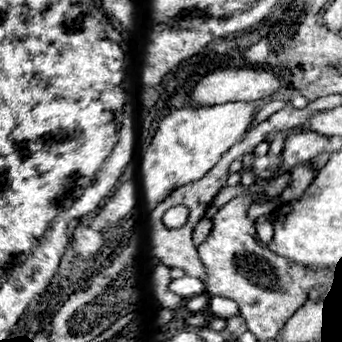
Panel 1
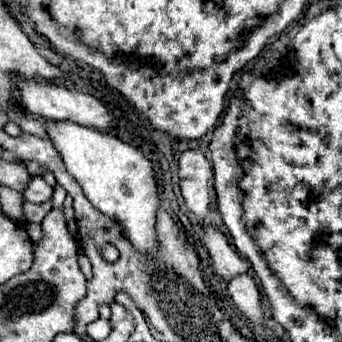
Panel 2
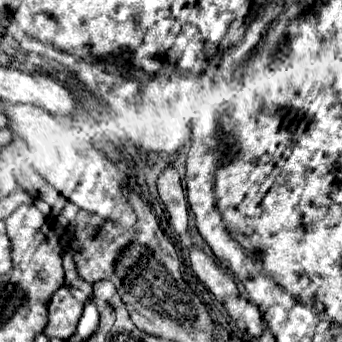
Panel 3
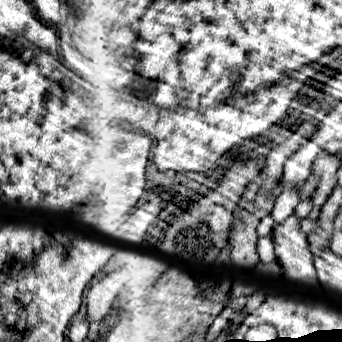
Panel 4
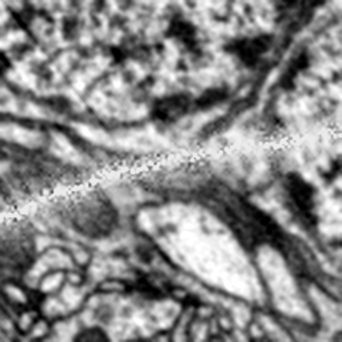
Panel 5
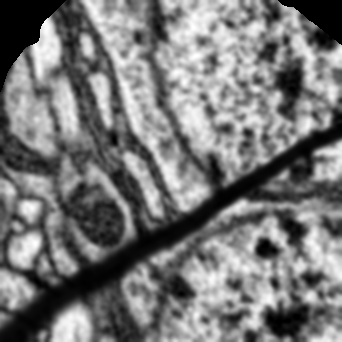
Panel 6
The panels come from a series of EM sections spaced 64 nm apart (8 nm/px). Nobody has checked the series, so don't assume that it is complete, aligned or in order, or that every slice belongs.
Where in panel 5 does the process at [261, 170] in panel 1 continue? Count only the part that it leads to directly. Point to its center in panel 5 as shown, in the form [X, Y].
[197, 331]

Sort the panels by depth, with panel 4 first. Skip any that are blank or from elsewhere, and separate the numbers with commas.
4, 6, 3, 5, 2, 1

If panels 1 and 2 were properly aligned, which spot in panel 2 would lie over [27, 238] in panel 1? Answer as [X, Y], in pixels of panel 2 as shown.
[296, 290]

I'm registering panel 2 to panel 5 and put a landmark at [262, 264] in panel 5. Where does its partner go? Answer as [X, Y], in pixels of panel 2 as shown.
[75, 112]

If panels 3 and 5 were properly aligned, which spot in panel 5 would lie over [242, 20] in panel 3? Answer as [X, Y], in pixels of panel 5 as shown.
[289, 81]

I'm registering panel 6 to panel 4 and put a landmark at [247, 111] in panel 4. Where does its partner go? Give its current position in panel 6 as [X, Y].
[142, 281]

